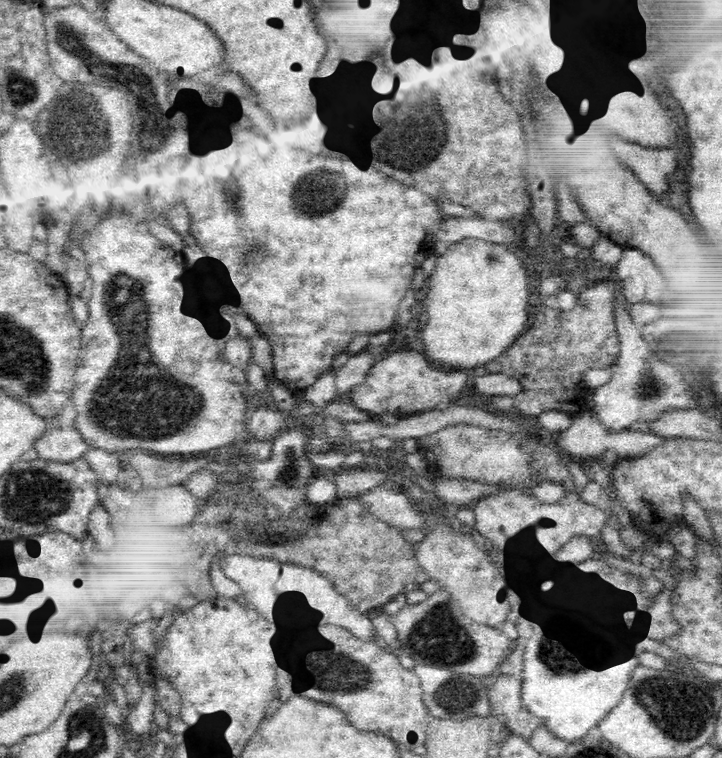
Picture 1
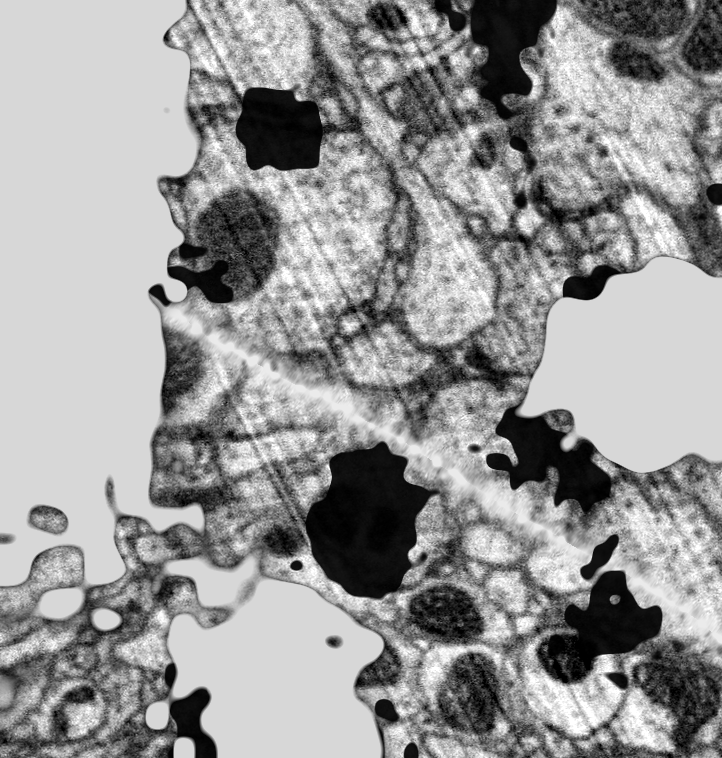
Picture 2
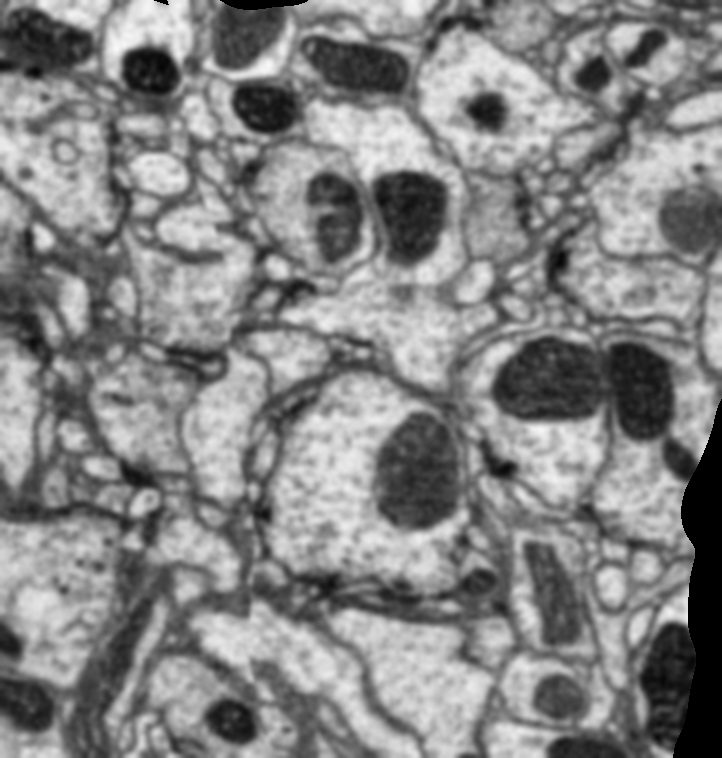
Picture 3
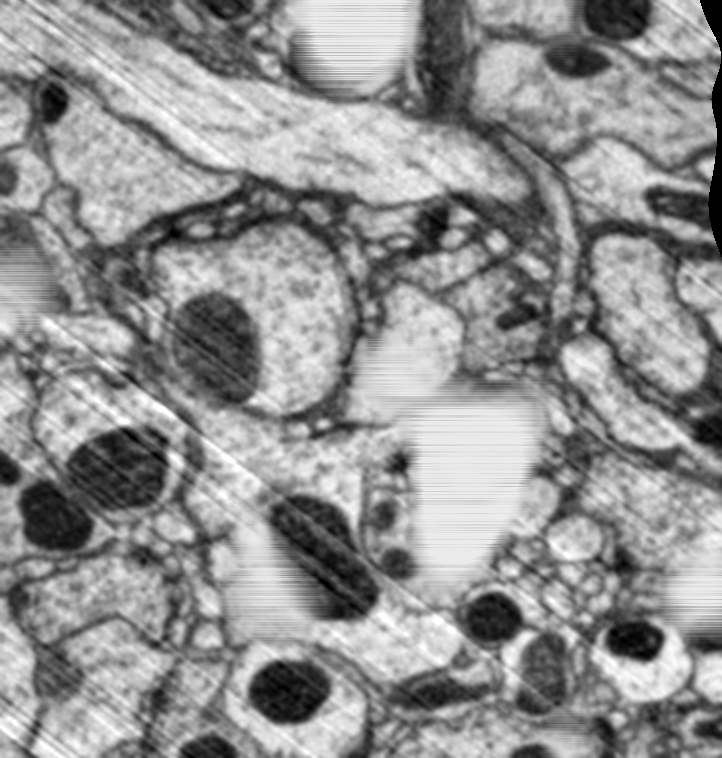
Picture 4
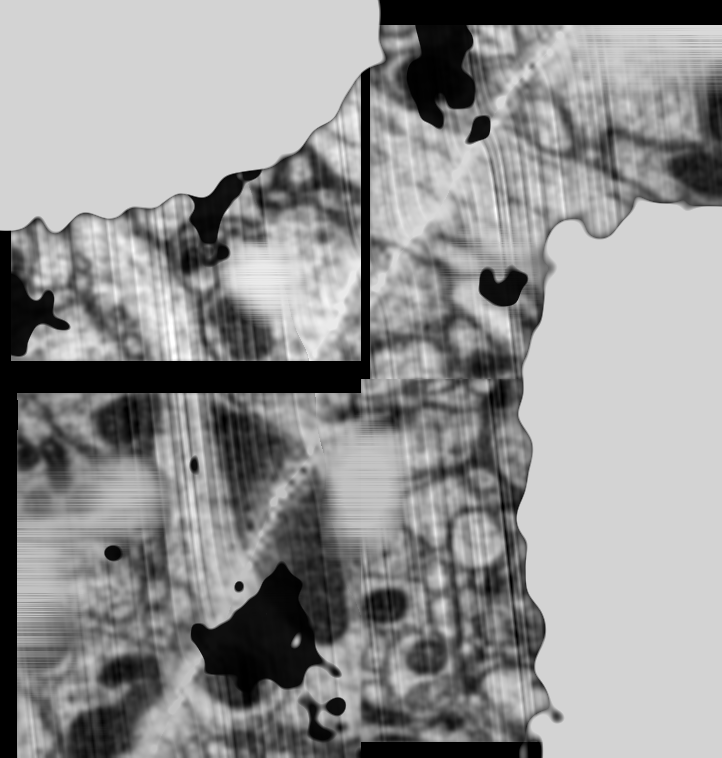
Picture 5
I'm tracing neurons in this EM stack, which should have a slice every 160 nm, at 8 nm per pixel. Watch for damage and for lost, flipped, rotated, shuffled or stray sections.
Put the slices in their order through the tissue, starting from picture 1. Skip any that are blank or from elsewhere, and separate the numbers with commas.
1, 2, 3, 4, 5

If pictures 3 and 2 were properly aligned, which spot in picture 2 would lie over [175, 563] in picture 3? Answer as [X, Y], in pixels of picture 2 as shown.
[475, 170]

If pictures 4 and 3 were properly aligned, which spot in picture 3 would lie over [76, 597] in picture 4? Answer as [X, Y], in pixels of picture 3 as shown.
[646, 286]

